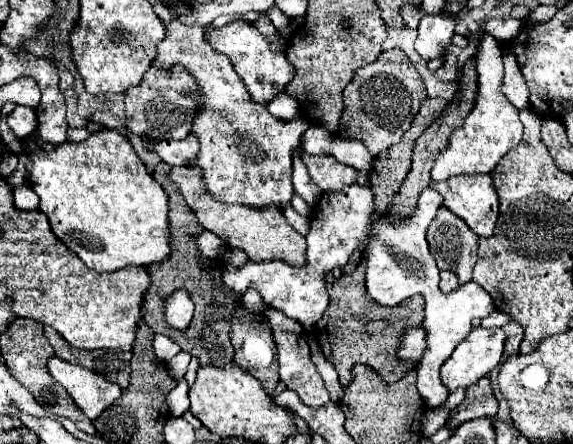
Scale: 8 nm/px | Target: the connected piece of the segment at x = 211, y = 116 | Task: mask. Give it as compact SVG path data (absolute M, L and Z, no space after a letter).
M171 21L165 39L157 45L155 59L155 65L163 69L171 67L171 63L185 65L205 97L205 105L193 121L193 133L201 141L201 151L193 165L203 169L207 189L217 201L251 207L283 207L293 197L291 153L299 147L309 123L301 117L279 121L267 107L253 103L231 61L205 43L205 33L207 29L203 27L187 27L179 21Z

